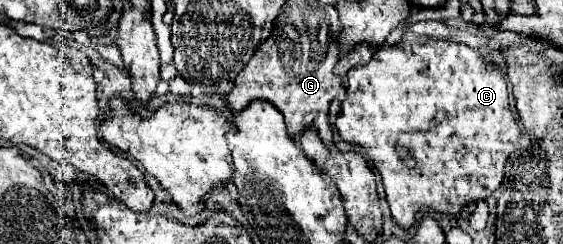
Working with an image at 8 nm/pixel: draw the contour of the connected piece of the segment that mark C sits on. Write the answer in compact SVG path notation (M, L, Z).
M426 38L420 44L420 50L414 50L412 46L386 46L380 48L372 60L368 60L366 64L358 64L348 72L348 88L346 88L346 100L342 102L340 114L334 122L334 126L338 128L340 136L348 142L358 142L360 146L366 148L374 168L380 172L382 176L382 184L386 190L386 202L392 210L392 218L402 226L402 228L410 228L414 224L414 216L420 210L436 210L436 212L448 212L458 216L462 206L480 198L488 198L504 180L504 166L510 160L512 154L516 154L518 150L522 150L524 146L528 146L528 138L522 134L512 110L510 110L510 94L508 94L508 82L506 82L506 74L492 64L492 68L488 70L486 60L482 58L480 52L476 52L474 48L466 46L466 44L456 44L450 40L436 40L436 38Z

